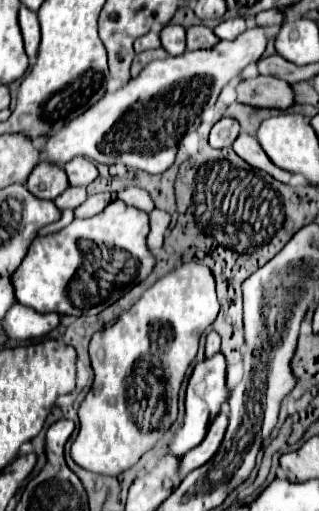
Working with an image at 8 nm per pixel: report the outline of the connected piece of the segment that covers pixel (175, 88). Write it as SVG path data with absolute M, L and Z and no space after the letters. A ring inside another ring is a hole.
M250 27L232 41L218 41L210 49L184 51L178 57L148 63L136 79L122 89L106 93L94 107L72 119L68 127L54 133L46 145L46 159L64 165L76 155L106 165L124 163L146 173L164 173L176 159L178 143L188 125L198 123L204 107L212 107L222 91L242 69L262 57L266 35L262 27Z

